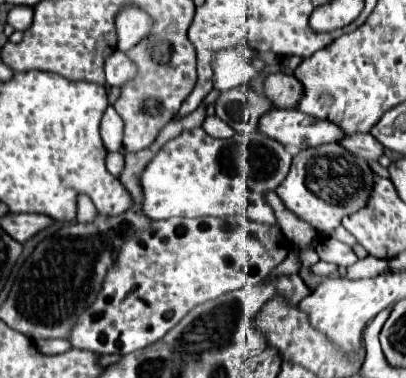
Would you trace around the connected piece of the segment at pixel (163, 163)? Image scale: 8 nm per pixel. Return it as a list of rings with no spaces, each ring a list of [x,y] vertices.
[[[193,128],[189,132],[181,132],[177,138],[169,140],[155,158],[147,164],[145,172],[141,174],[141,190],[143,190],[143,212],[151,220],[163,220],[171,216],[185,216],[185,218],[201,218],[201,216],[233,216],[233,214],[247,214],[251,220],[275,224],[275,216],[271,206],[265,202],[265,192],[275,190],[287,176],[291,166],[291,154],[285,148],[261,134],[235,134],[227,140],[217,140],[205,134],[203,128]]]

